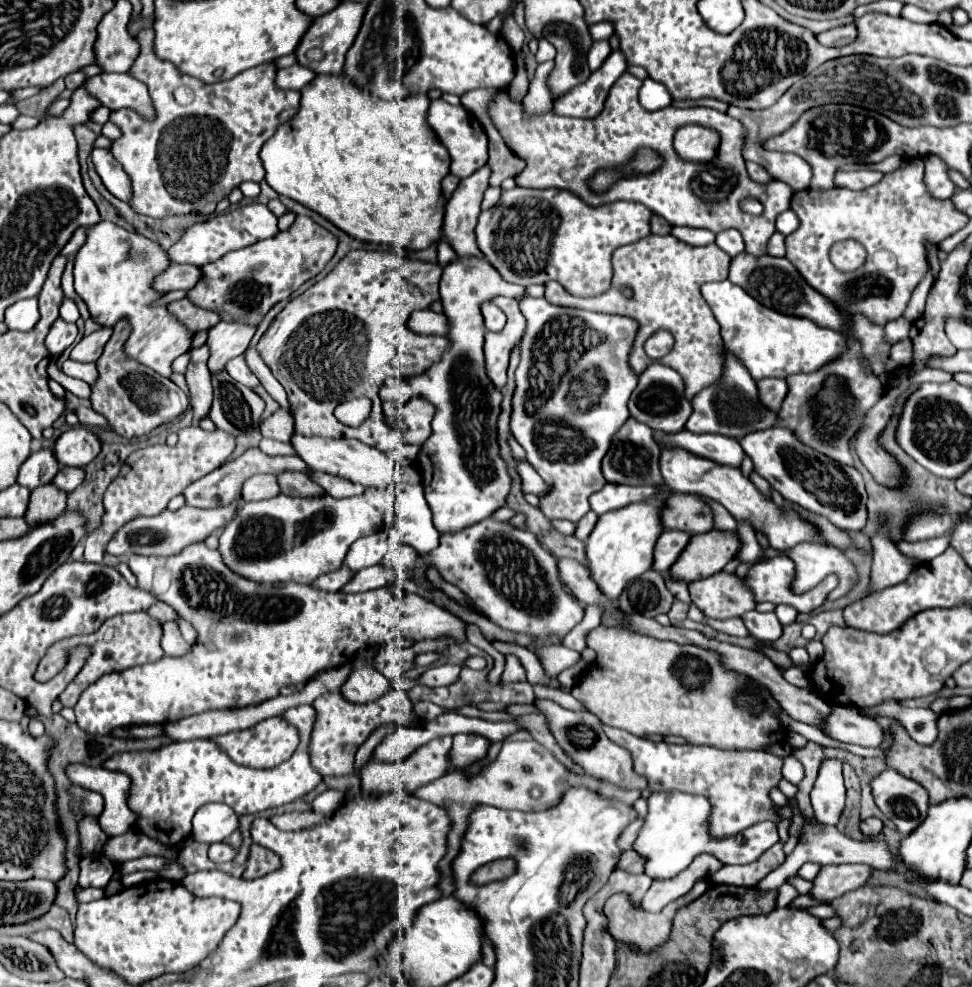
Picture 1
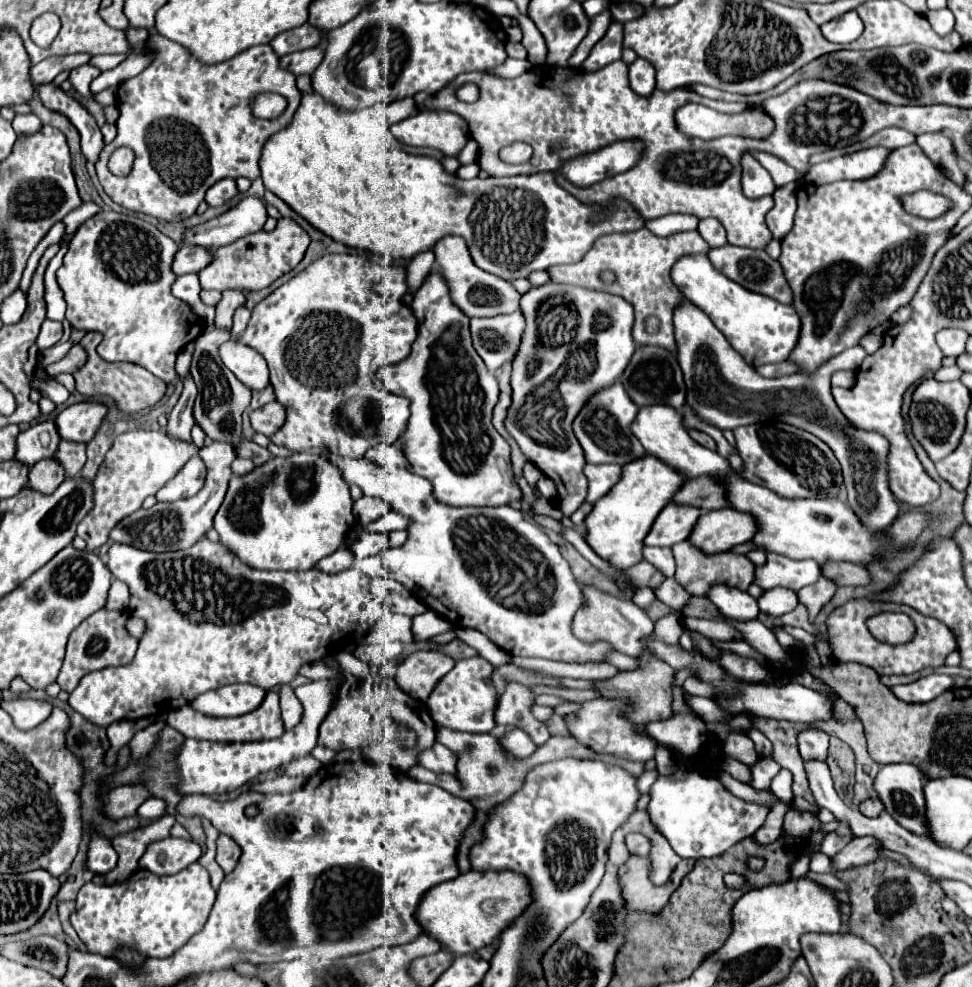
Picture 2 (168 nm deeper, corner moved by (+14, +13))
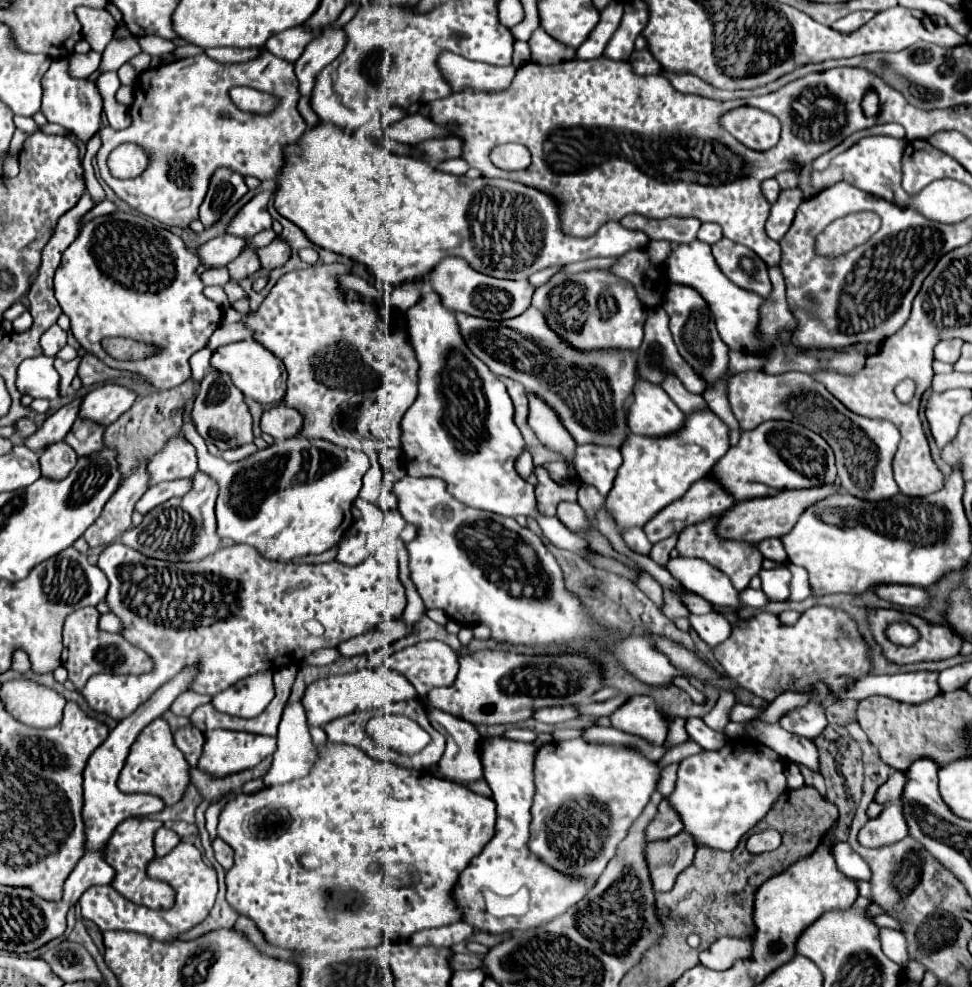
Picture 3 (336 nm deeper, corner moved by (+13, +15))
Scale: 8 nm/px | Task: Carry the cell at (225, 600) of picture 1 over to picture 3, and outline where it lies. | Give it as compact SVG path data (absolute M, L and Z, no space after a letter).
M115 541L111 545L105 547L105 551L99 555L99 561L97 561L97 567L107 575L109 579L109 591L107 591L107 597L105 597L105 603L109 607L109 611L113 615L117 615L121 619L121 625L123 625L123 637L137 645L139 649L143 649L145 653L151 655L151 659L155 661L155 669L151 673L145 673L141 677L131 677L131 675L120 676L113 675L113 673L101 673L93 675L86 683L85 687L81 690L82 695L85 695L89 707L93 707L95 711L103 711L107 715L111 715L113 719L125 719L127 715L131 715L139 705L143 705L153 693L155 689L159 689L165 681L173 679L181 669L193 665L193 663L199 663L201 669L199 669L199 675L195 677L191 689L197 691L197 693L205 693L205 695L217 695L221 691L225 691L227 687L231 687L233 683L249 677L251 673L259 673L259 671L265 671L265 669L277 669L277 667L285 667L285 663L301 663L311 651L315 649L321 649L321 647L337 647L339 643L343 641L349 641L351 637L357 637L357 635L363 635L367 631L373 631L379 623L383 621L391 621L391 619L399 619L403 615L403 609L407 605L407 599L405 599L405 589L397 577L397 567L387 567L387 565L381 565L377 563L373 557L365 559L363 563L351 567L351 565L343 565L339 561L329 561L329 563L317 563L317 565L293 565L293 563L279 563L279 561L271 561L271 559L265 559L257 549L249 547L249 545L235 545L235 547L223 547L219 549L213 557L207 557L205 561L197 561L197 563L167 563L167 561L157 561L157 559L151 559L151 557L145 557L141 555L139 551L133 551L131 547Z

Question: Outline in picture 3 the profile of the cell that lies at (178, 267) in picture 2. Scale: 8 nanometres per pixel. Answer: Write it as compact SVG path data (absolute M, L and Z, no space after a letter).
M221 235L211 241L207 241L201 249L197 249L197 255L205 267L225 267L231 263L239 253L245 249L247 241L235 235Z

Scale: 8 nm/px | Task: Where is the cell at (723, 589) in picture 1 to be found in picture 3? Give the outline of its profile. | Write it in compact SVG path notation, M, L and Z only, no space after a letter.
M713 515L701 523L689 525L689 529L685 529L679 535L679 553L685 557L697 557L697 559L705 559L709 565L717 567L719 571L723 571L729 579L731 585L737 591L743 591L749 587L749 581L753 575L757 575L761 571L761 563L763 563L763 555L759 553L757 545L753 543L745 543L745 541L731 541L731 539L721 539L715 531L717 531L717 521L719 515Z

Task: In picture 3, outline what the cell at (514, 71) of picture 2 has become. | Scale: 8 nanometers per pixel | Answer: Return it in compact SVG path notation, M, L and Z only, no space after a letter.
M443 51L439 55L437 65L439 65L441 75L449 83L451 93L461 93L465 89L483 91L483 93L505 91L511 85L515 71L517 71L513 65L501 69L501 67L463 59L463 57L453 55L449 51L447 53Z

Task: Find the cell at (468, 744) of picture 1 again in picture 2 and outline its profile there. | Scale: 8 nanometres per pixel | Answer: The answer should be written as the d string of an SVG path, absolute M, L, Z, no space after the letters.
M462 659L454 665L454 669L440 679L434 687L432 695L428 697L426 705L430 717L438 727L448 727L462 733L490 733L494 723L494 709L496 709L496 693L488 685L488 677L492 673L492 665L482 659Z

